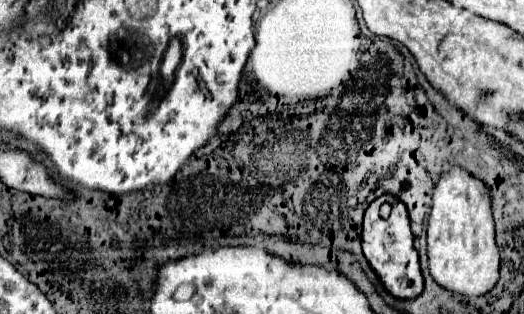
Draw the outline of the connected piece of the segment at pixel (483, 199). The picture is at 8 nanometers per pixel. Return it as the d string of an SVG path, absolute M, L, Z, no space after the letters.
M460 166L440 176L428 218L428 268L432 278L450 292L480 296L498 282L500 254L494 242L490 186Z

